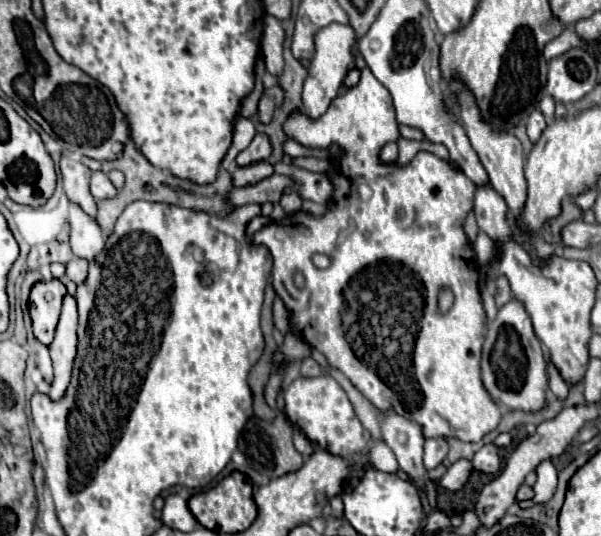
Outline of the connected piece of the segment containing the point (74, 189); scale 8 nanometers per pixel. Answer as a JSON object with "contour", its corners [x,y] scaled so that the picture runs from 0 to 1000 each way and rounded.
{"contour":[[[105,295],[101,306],[101,332],[105,332],[105,354],[118,377],[125,377],[141,399],[151,399],[151,407],[161,407],[161,381],[158,369],[148,358],[151,340],[151,317],[138,310],[131,299]]]}

